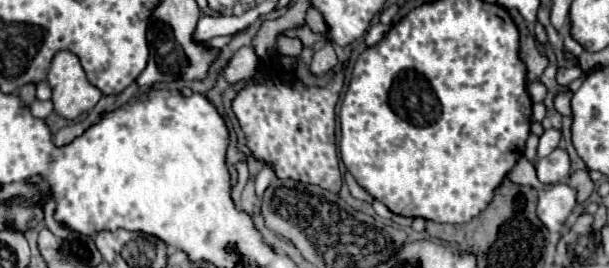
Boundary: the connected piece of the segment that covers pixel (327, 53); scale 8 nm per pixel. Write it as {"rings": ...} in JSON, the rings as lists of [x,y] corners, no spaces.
{"rings":[[[327,41],[325,47],[313,55],[313,61],[311,61],[309,71],[311,71],[313,75],[325,75],[325,73],[331,71],[335,65],[337,65],[337,55],[335,55],[335,49],[333,49],[331,41]]]}

